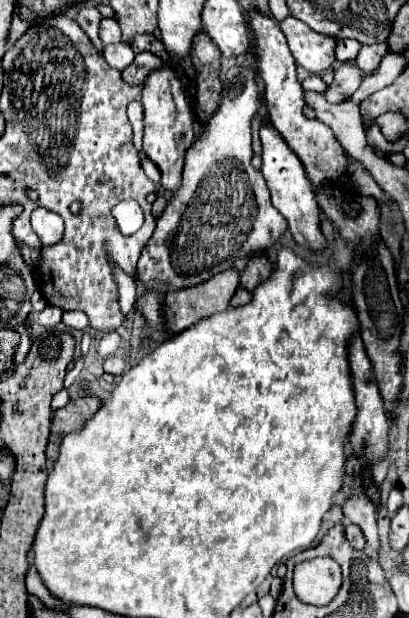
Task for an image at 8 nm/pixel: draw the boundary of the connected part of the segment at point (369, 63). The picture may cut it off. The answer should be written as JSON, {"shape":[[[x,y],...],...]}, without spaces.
{"shape":[[[381,43],[381,45],[363,45],[355,61],[357,61],[359,69],[371,73],[371,71],[379,65],[379,61],[381,61],[381,57],[383,57],[385,53],[389,53],[387,43]]]}

